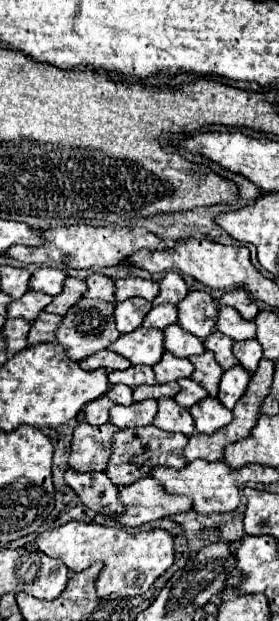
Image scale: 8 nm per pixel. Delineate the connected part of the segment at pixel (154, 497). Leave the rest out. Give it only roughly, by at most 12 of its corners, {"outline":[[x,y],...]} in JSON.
{"outline":[[153,478],[121,488],[123,526],[189,512],[193,500]]}

